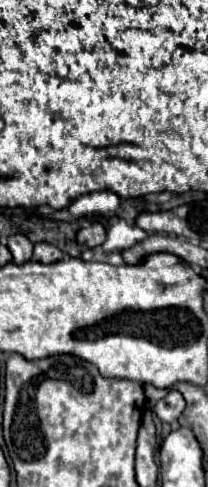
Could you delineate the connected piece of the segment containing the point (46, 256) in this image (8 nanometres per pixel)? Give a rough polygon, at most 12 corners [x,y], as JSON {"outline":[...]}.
{"outline":[[34,246],[32,260],[52,264],[64,258],[56,246]]}

